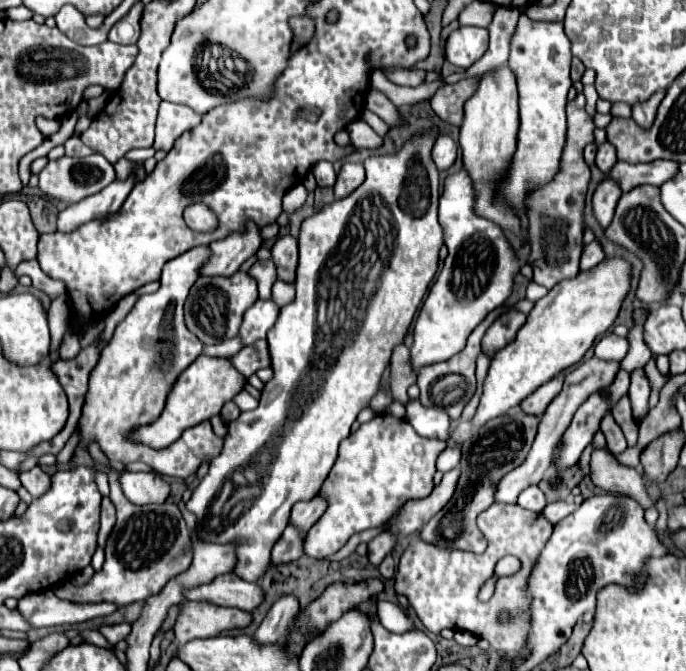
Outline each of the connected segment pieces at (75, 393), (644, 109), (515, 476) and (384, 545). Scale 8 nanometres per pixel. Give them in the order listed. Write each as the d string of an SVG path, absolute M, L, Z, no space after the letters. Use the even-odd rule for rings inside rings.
M97 344L89 346L85 350L79 352L79 356L75 360L59 360L53 366L67 398L69 398L69 418L65 428L61 430L61 434L57 434L57 438L43 442L41 446L37 446L37 450L31 450L29 454L33 456L41 456L41 454L59 454L61 448L65 446L65 442L69 440L69 436L73 434L73 430L77 428L79 416L81 416L81 408L85 402L85 394L87 394L87 384L89 384L89 374L95 368L99 360L99 352L97 352Z
M659 90L649 100L633 104L633 118L637 120L637 124L641 124L643 128L649 128L651 126L651 122L655 118L655 110L657 110L659 102L663 100L663 96L665 96L665 90Z
M589 358L585 360L579 368L575 368L573 372L569 372L565 376L565 390L561 390L559 398L555 398L551 404L549 404L549 410L545 410L545 414L541 416L541 424L539 424L539 430L537 430L537 436L535 436L535 442L531 446L531 452L529 456L525 458L525 462L521 466L517 466L515 470L511 470L509 474L505 474L499 482L497 482L497 490L495 490L495 502L517 502L517 496L533 486L533 484L539 484L545 476L545 472L549 470L551 466L551 458L553 458L553 450L557 448L557 442L561 440L561 434L565 432L565 426L569 426L577 406L581 406L581 402L585 402L585 398L589 398L593 392L609 386L615 378L619 370L619 362L605 362L605 360L599 360L599 358Z
M391 530L379 532L371 542L369 542L369 562L373 566L379 566L383 562L385 556L389 556L393 552L397 544L397 534Z

